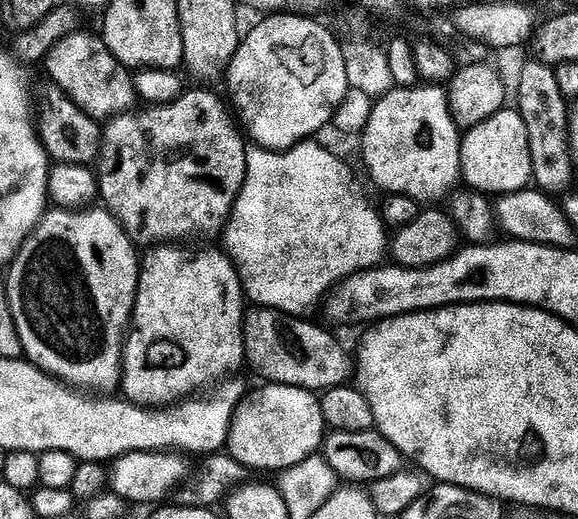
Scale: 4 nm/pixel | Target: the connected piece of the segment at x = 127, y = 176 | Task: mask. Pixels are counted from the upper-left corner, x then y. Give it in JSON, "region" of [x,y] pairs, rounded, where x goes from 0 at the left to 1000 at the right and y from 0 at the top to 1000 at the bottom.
{"region":[[[334,171],[315,177],[292,202],[260,202],[256,206],[237,206],[228,214],[211,216],[189,227],[175,258],[175,287],[170,291],[164,308],[164,331],[168,335],[168,362],[173,385],[180,401],[201,418],[223,459],[239,474],[263,476],[273,468],[296,468],[304,461],[320,461],[330,449],[375,449],[388,443],[396,416],[403,412],[403,393],[410,387],[410,378],[417,372],[417,362],[424,351],[424,331],[427,329],[427,277],[405,220],[393,208],[391,197],[374,187],[369,179],[360,179],[355,171]]]}

